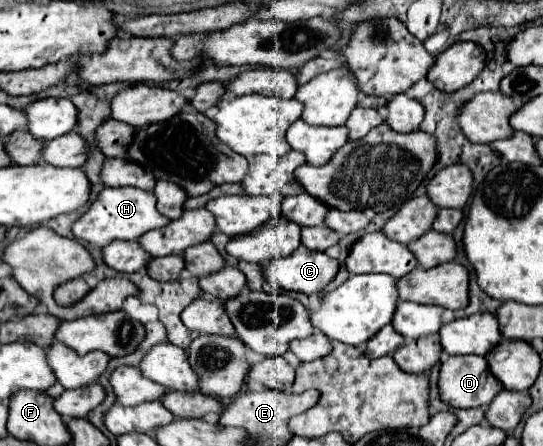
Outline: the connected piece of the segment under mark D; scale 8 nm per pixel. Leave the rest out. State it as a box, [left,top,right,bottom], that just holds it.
[438,355,504,409]

